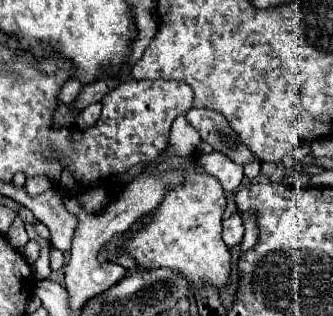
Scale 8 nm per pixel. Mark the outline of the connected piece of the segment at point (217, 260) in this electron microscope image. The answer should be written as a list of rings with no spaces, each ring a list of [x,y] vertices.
[[[190,166],[186,182],[180,188],[168,192],[160,206],[152,212],[152,222],[140,228],[132,240],[122,240],[126,252],[136,258],[142,268],[170,268],[184,276],[192,290],[212,286],[222,290],[230,284],[232,256],[222,240],[222,212],[226,206],[226,194],[218,180]]]

